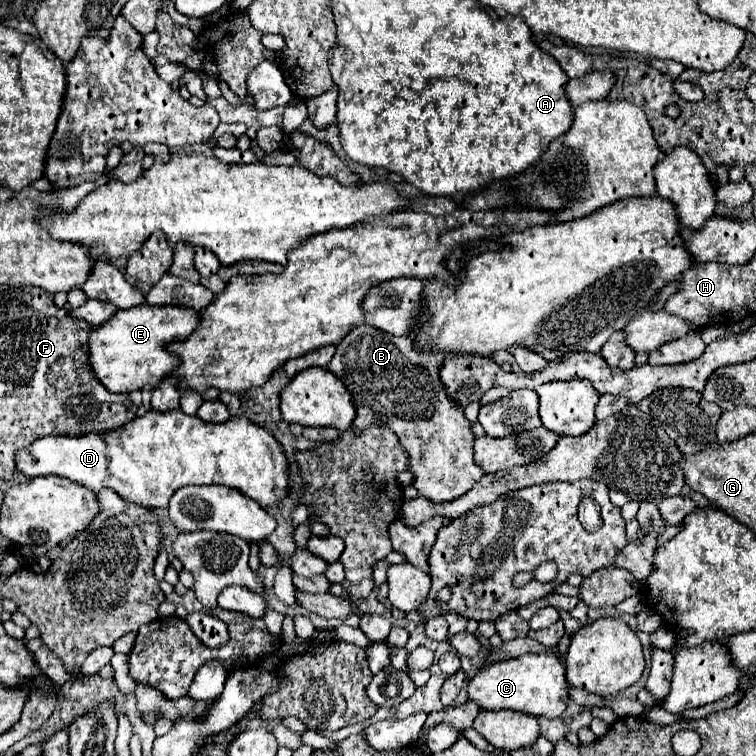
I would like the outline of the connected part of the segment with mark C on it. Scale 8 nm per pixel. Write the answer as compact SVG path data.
M524 654L512 660L494 662L488 666L482 666L474 678L468 682L468 700L478 704L480 710L520 710L524 714L532 716L546 716L546 718L558 718L566 710L568 704L568 682L564 676L564 664L556 654Z

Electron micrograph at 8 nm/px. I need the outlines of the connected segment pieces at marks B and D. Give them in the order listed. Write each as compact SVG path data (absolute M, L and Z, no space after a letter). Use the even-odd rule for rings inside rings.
M368 324L348 332L338 344L332 362L326 366L338 376L356 406L356 418L350 426L360 434L368 426L388 426L408 452L408 470L414 476L412 486L420 496L434 502L448 502L468 492L484 474L472 460L474 434L460 404L450 400L438 372L446 354L418 348L410 336L390 336Z
M148 410L140 418L124 424L118 430L106 434L86 434L86 436L46 436L30 444L28 448L16 454L16 468L18 472L26 474L28 478L36 476L62 476L72 482L78 482L92 492L100 492L102 488L112 488L118 496L146 508L166 508L170 496L190 484L224 484L238 488L244 496L256 500L262 508L272 508L292 492L290 482L290 468L280 448L278 440L270 436L262 426L254 424L246 418L230 418L222 424L210 424L198 420L198 416L186 416L182 410L170 412L152 412Z

